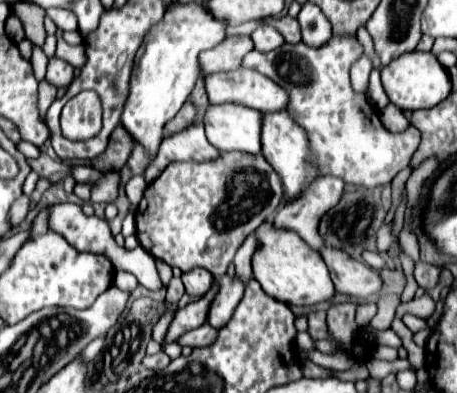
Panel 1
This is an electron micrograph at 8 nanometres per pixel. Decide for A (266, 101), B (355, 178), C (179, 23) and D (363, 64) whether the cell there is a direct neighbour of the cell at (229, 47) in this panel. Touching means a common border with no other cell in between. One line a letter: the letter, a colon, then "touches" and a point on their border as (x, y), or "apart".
A: touches (221, 72)
B: touches (243, 56)
C: touches (205, 50)
D: apart

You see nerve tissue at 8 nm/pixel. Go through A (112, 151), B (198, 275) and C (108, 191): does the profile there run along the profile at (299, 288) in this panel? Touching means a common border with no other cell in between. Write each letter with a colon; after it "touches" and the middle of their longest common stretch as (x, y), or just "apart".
A: apart
B: apart
C: apart

